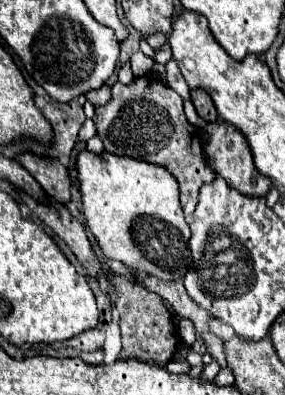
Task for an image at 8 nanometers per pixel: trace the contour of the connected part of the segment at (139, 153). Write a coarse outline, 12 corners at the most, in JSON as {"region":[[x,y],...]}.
{"region":[[117,81],[93,121],[107,153],[177,177],[185,215],[217,173],[183,99]]}

